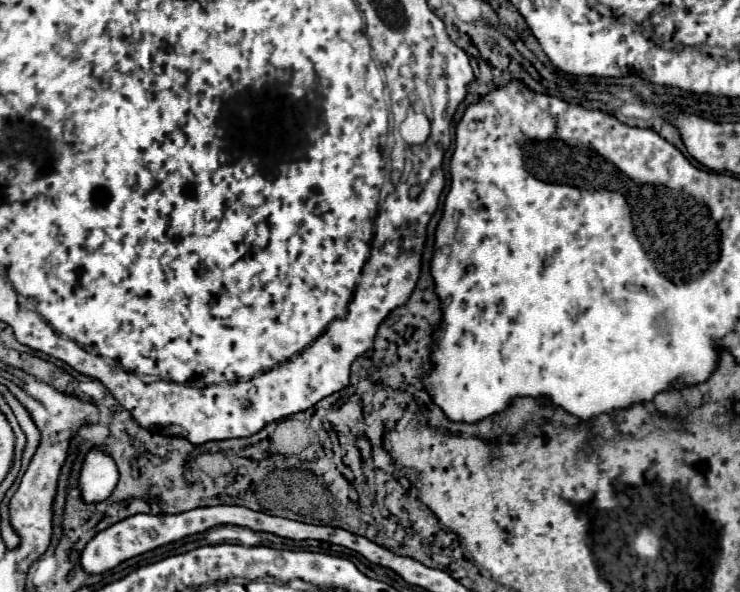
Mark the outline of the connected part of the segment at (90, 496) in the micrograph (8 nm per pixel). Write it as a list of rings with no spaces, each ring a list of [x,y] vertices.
[[[95,449],[87,455],[83,471],[81,471],[81,497],[85,503],[99,503],[105,501],[111,491],[115,489],[119,481],[119,473],[117,473],[117,465],[115,461]]]

